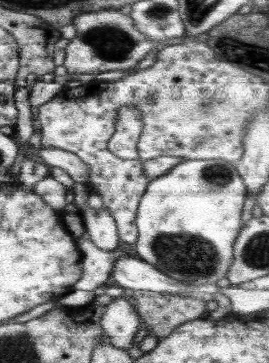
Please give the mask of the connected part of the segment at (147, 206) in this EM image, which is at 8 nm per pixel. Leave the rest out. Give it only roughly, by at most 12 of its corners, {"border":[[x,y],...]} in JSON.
{"border":[[183,159],[149,181],[135,254],[185,283],[232,264],[247,188]]}

